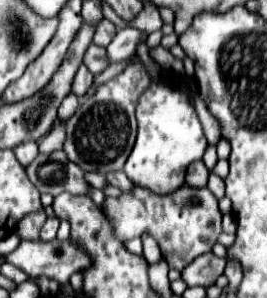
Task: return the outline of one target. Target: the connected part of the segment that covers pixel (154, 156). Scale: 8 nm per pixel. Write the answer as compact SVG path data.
M152 81L150 89L142 93L138 109L138 137L136 145L124 165L124 173L128 179L152 193L174 193L184 185L186 169L192 161L202 159L208 141L204 137L204 129L194 113L194 107L188 103L188 97L172 83L156 83Z

